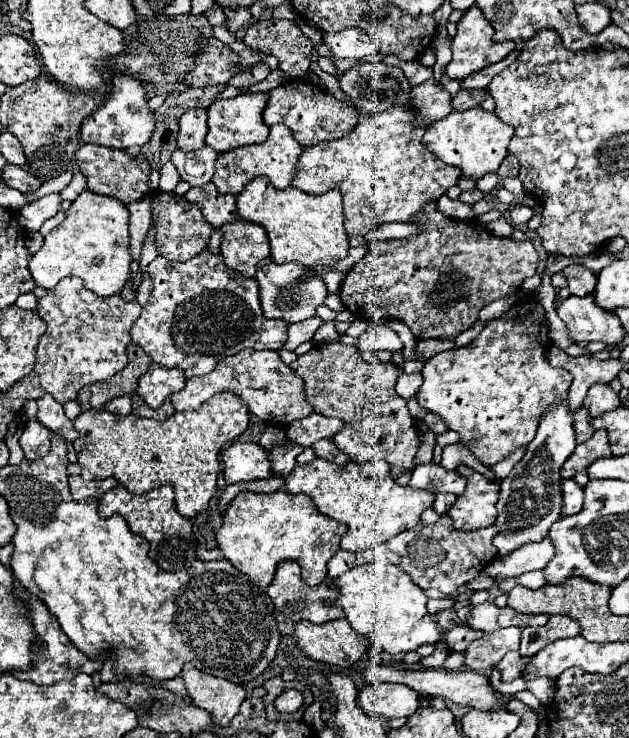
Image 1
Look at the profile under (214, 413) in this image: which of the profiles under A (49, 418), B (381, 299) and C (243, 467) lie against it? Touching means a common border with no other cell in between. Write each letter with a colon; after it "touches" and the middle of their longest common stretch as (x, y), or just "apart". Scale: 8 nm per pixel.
A: touches (76, 430)
B: apart
C: touches (221, 453)

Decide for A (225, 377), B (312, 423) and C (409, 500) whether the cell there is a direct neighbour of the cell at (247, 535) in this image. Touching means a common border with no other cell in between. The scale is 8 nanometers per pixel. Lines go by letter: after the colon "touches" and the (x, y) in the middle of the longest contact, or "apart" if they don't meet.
A: apart
B: apart
C: touches (320, 511)

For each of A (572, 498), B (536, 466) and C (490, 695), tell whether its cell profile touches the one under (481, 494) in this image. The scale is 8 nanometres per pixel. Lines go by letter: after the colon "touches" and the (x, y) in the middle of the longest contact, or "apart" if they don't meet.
A: apart
B: touches (496, 503)
C: apart

